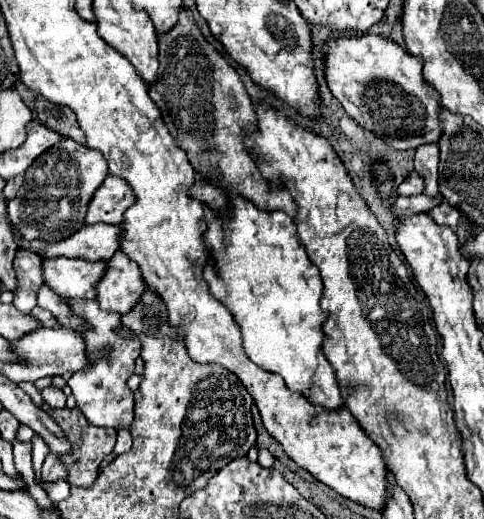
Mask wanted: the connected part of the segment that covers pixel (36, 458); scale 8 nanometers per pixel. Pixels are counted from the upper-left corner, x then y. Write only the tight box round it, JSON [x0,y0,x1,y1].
[32,433,50,485]

